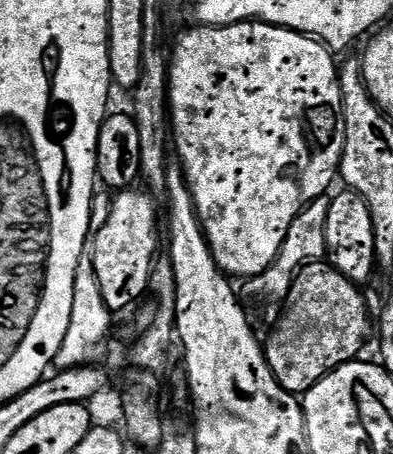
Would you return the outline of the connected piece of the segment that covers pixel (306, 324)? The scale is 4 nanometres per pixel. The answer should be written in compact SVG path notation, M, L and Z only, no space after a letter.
M323 260L308 261L295 272L289 295L283 300L280 309L282 313L268 339L264 341L265 359L277 383L285 391L304 395L328 373L361 356L360 351L374 331L373 320L368 319L368 303L361 291L357 284Z

